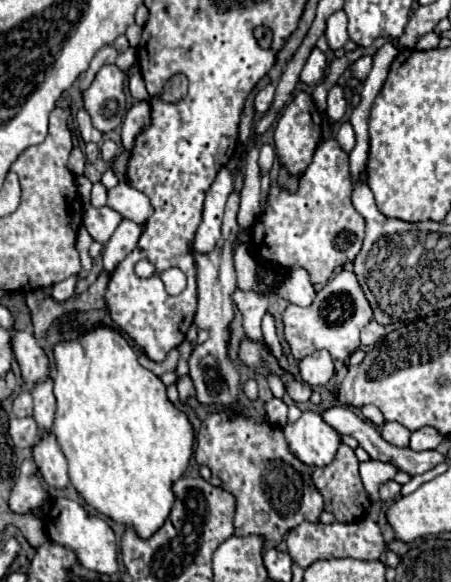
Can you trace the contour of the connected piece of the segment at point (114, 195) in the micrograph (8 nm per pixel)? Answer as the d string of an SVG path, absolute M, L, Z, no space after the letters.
M125 182L117 184L107 192L107 206L137 224L145 224L147 218L153 214L149 198Z

